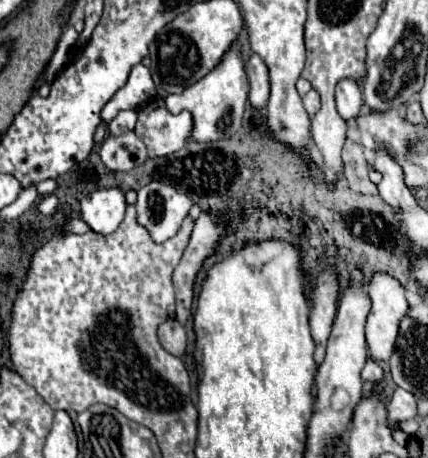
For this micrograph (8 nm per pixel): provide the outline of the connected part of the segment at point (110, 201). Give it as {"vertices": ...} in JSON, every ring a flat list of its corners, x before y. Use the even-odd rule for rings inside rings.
{"vertices":[[121,187,99,189,81,201,81,219,85,219,95,233,111,235,123,221,125,209,127,201]]}

